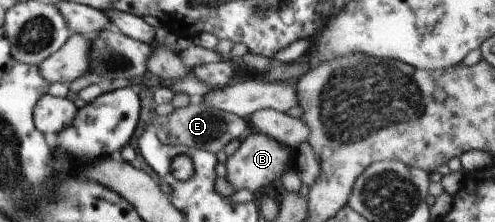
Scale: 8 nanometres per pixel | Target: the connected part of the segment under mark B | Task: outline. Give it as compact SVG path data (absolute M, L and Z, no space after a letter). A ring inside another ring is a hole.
M249 129L241 138L237 151L226 157L225 181L233 187L233 191L247 189L252 194L265 185L272 183L274 180L280 180L284 177L291 167L292 149L289 149L279 140L273 139L272 136L265 135L264 132Z

